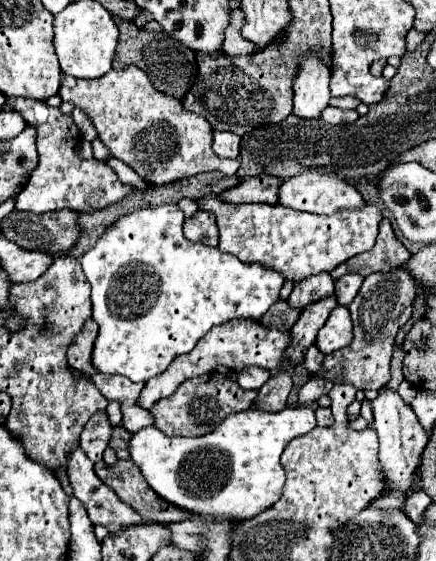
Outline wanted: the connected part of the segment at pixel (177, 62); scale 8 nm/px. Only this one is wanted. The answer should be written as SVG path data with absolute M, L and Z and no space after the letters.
M114 16L114 22L116 22L118 30L120 30L116 56L112 60L114 70L120 70L124 66L138 66L148 74L148 78L152 80L156 90L182 100L184 94L188 94L188 88L192 88L192 80L196 80L194 52L190 48L182 46L172 36L166 36L166 32L144 30L144 28L138 28L132 22L122 20L118 16Z

